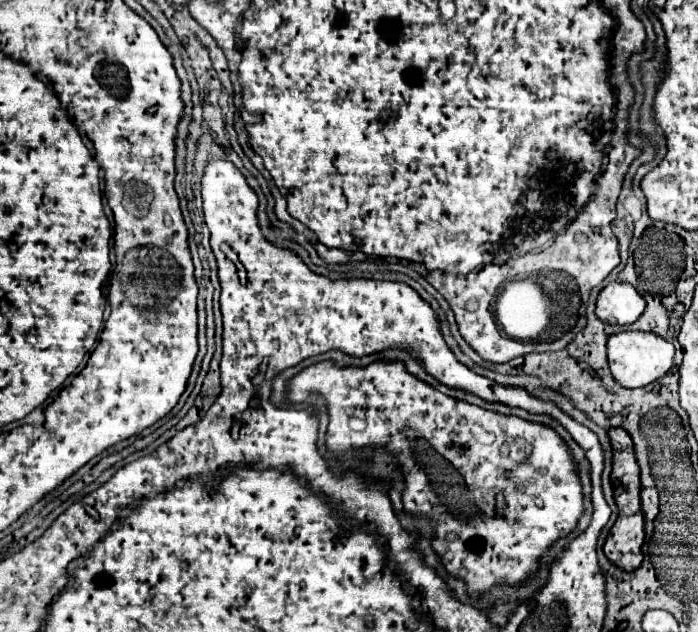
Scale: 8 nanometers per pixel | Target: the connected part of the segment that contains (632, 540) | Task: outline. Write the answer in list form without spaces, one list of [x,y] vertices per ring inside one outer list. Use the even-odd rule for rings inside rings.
[[[611,428],[609,430],[609,438],[611,438],[611,444],[613,444],[613,472],[611,472],[611,482],[613,482],[613,490],[615,490],[615,502],[619,506],[619,518],[617,518],[615,526],[611,528],[603,550],[605,550],[605,556],[617,568],[623,568],[625,572],[627,570],[633,572],[643,562],[641,548],[643,548],[643,542],[645,542],[645,516],[643,516],[643,510],[641,510],[639,464],[637,464],[637,458],[635,458],[633,440],[627,434],[627,430],[623,430],[623,428]]]

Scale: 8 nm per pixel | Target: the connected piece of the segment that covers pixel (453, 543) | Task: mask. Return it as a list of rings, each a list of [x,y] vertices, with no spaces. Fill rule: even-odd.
[[[333,360],[311,364],[287,382],[287,400],[291,404],[305,402],[311,394],[321,394],[327,402],[329,428],[325,444],[331,454],[345,456],[357,454],[359,448],[365,446],[385,446],[397,460],[405,476],[405,490],[401,496],[404,511],[435,522],[435,536],[431,540],[435,554],[441,558],[449,576],[465,582],[467,594],[475,600],[493,586],[519,588],[525,584],[539,572],[541,556],[553,542],[571,534],[583,516],[585,504],[577,462],[567,442],[545,424],[485,410],[441,394],[427,382],[409,374],[401,360],[377,360],[365,368],[337,366]],[[451,412],[455,412],[455,436],[451,436]],[[503,470],[511,470],[511,480],[505,482],[507,488],[501,492],[495,478],[501,478]],[[517,480],[527,480],[521,483],[521,492],[515,488]],[[533,496],[541,498],[541,506],[535,504]]]

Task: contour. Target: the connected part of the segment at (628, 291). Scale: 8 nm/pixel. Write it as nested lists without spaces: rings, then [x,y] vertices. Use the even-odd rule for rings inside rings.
[[[627,282],[607,284],[597,298],[597,318],[607,324],[631,324],[645,312],[643,296]]]

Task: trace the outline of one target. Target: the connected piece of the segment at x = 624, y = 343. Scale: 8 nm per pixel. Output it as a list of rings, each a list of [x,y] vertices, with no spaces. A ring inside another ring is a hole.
[[[619,332],[613,334],[607,342],[611,374],[625,388],[641,388],[659,380],[673,368],[673,356],[675,356],[673,344],[651,332]]]

